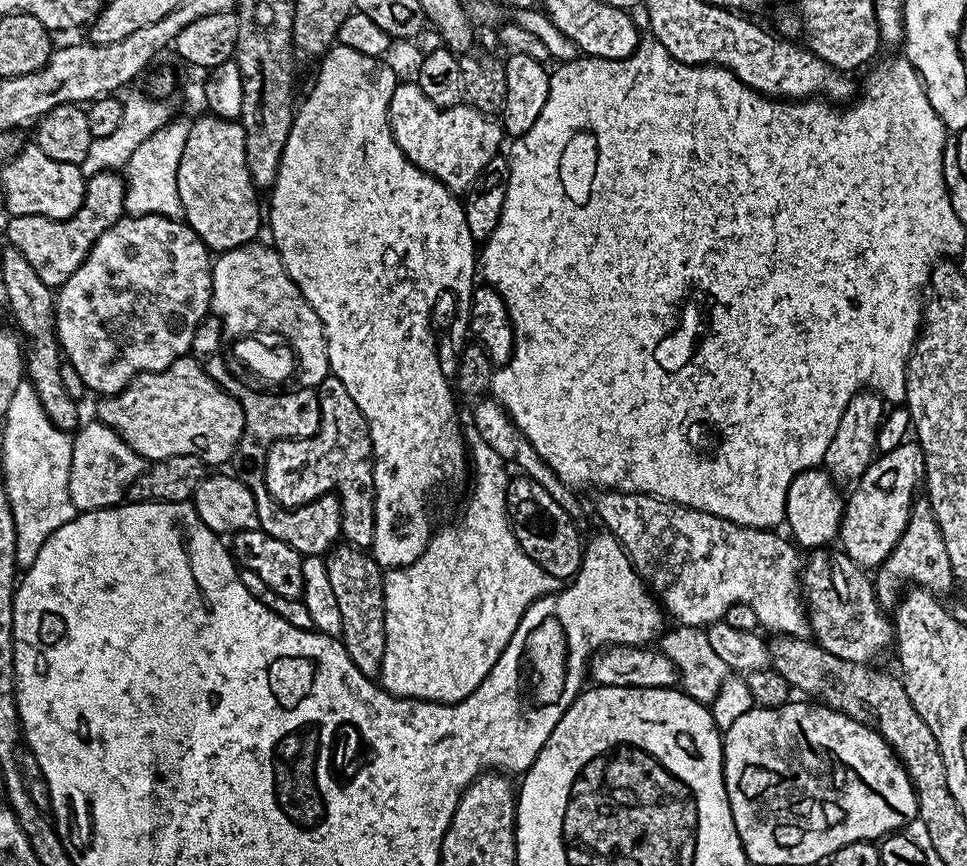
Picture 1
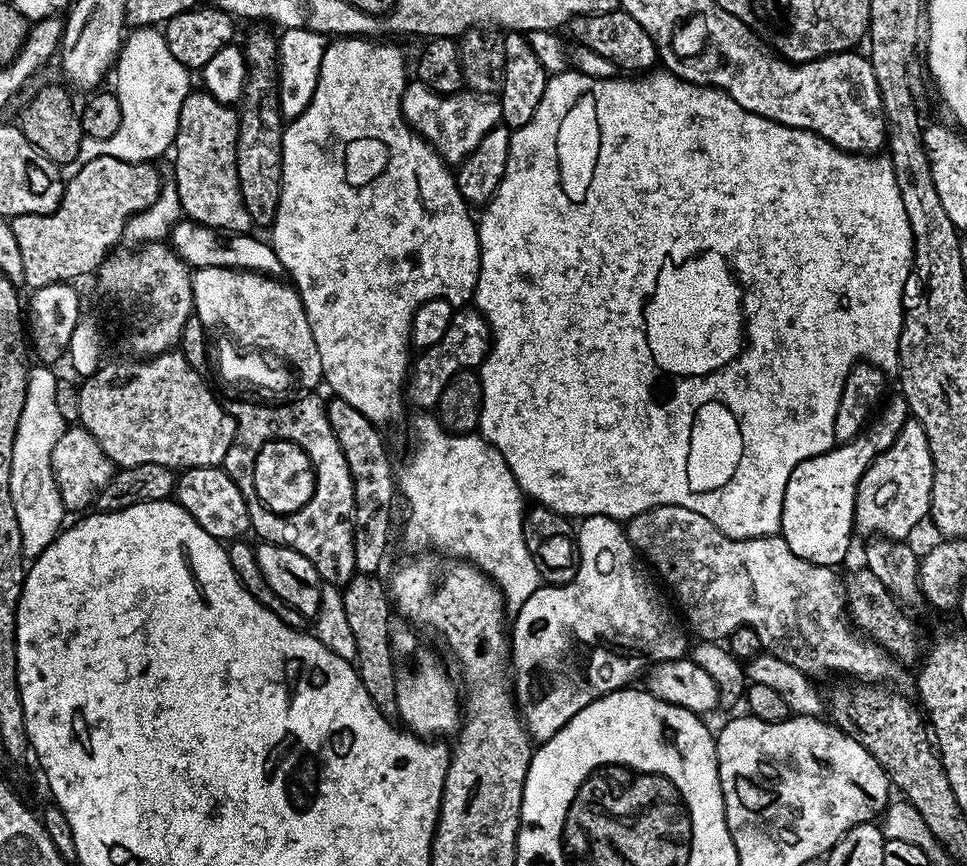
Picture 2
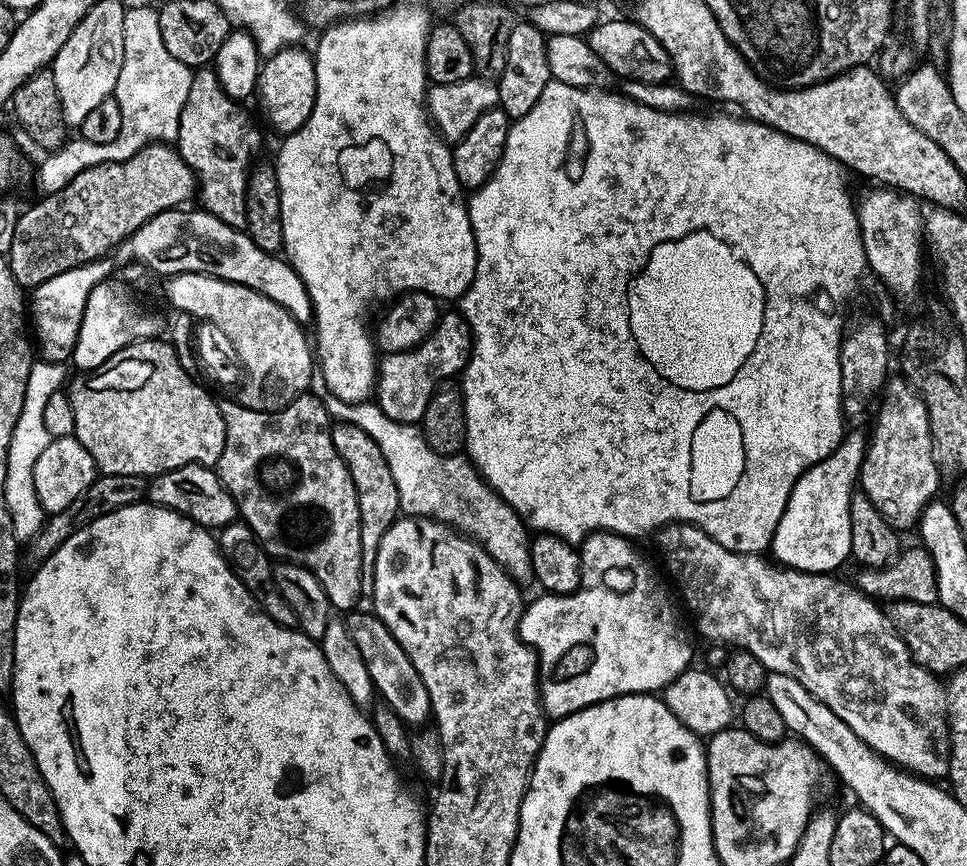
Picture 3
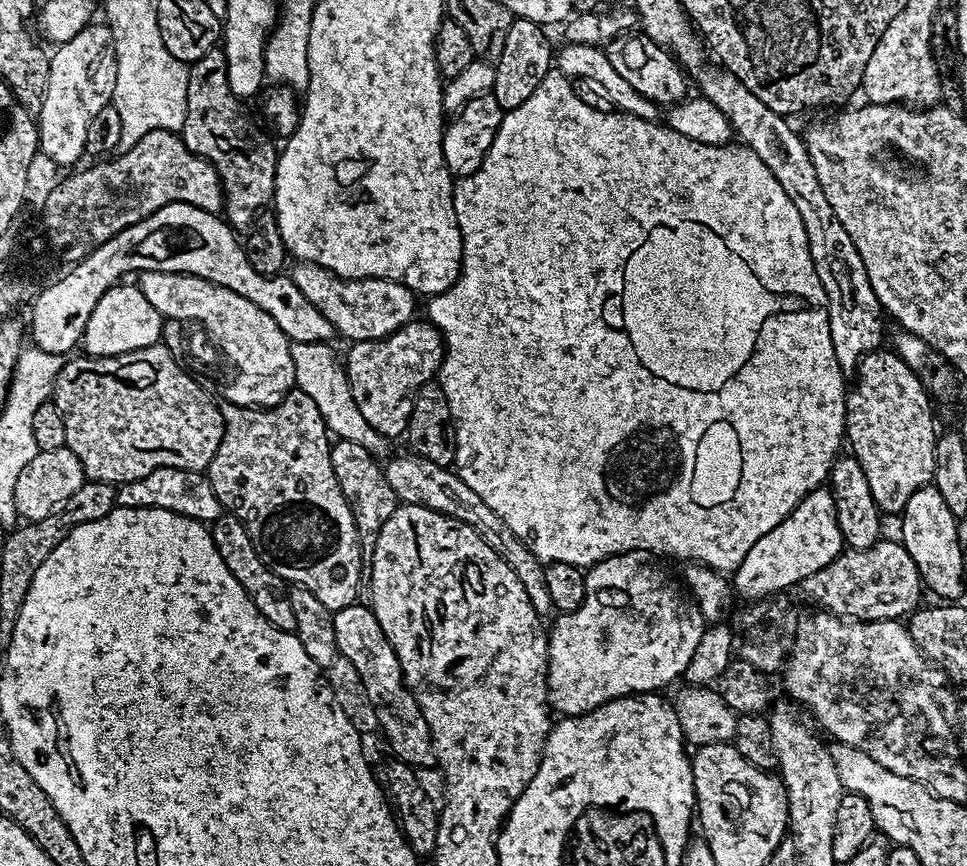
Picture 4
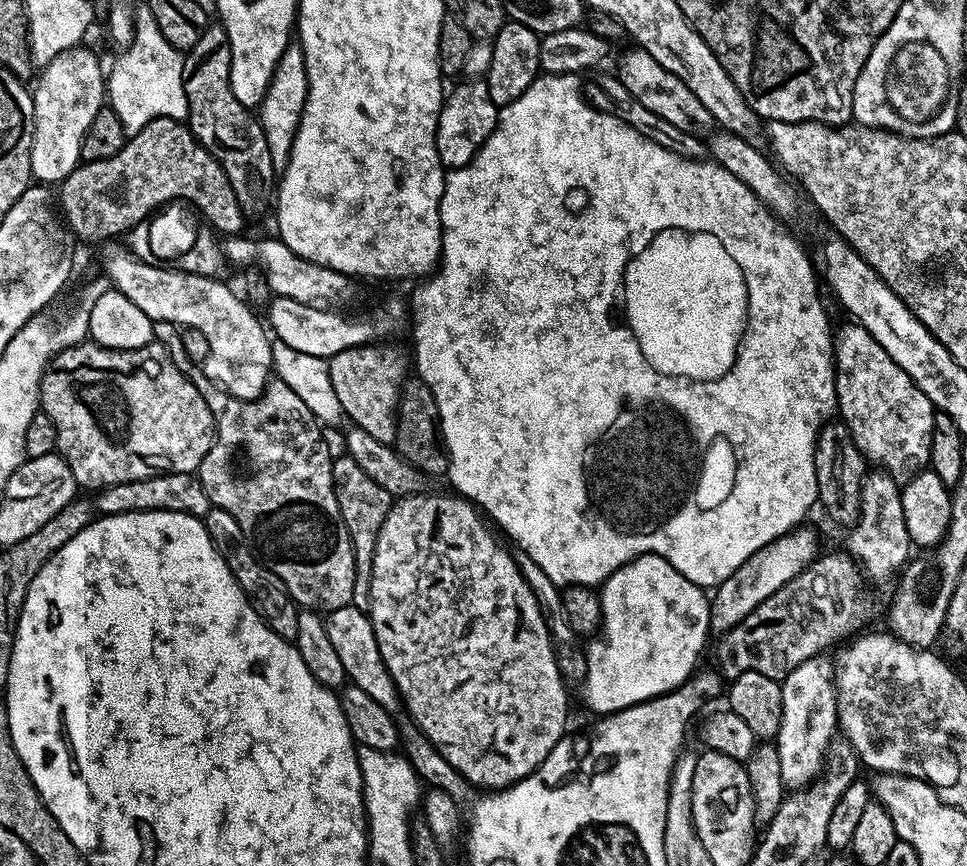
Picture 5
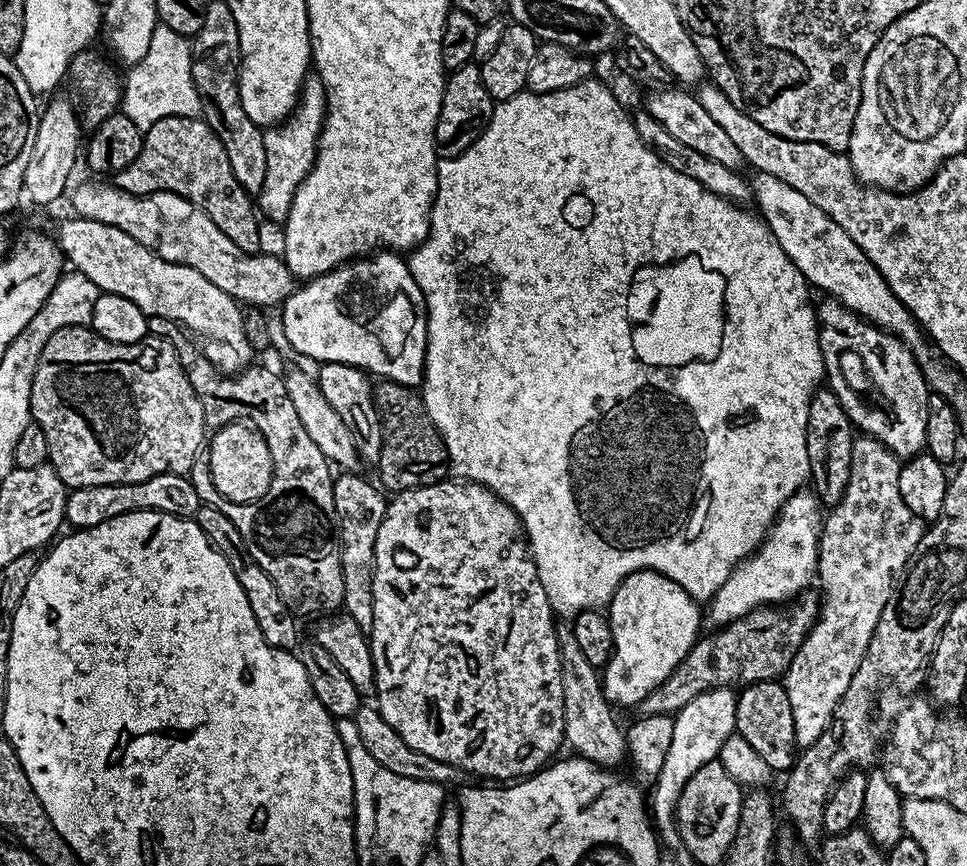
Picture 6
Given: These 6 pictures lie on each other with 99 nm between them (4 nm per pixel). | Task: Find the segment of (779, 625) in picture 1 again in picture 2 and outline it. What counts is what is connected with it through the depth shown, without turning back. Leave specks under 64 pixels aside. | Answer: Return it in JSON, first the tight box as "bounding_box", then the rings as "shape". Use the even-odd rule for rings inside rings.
{"bounding_box":[626,506,898,685],"shape":[[[658,506],[646,510],[627,521],[626,531],[628,541],[647,561],[651,571],[668,583],[667,591],[676,595],[675,603],[678,608],[680,603],[679,611],[687,627],[691,631],[693,628],[701,641],[720,642],[731,636],[734,630],[752,628],[767,655],[798,666],[798,670],[810,678],[817,678],[823,672],[841,672],[844,678],[875,685],[892,682],[888,680],[895,678],[898,671],[896,661],[883,648],[854,631],[846,615],[846,597],[842,580],[836,577],[837,569],[798,558],[794,550],[786,546],[783,536],[777,534],[735,540],[722,534],[710,518],[702,518],[702,514],[694,514],[694,510],[686,510],[682,506]]]}

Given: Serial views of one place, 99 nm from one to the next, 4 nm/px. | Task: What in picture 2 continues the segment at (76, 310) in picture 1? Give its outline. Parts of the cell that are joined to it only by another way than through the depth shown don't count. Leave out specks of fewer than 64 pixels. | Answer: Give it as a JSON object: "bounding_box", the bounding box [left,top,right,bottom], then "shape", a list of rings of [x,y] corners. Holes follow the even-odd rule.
{"bounding_box":[100,242,194,357],"shape":[[[168,242],[144,243],[135,250],[117,251],[100,265],[100,288],[124,319],[124,344],[133,357],[161,356],[179,345],[182,326],[194,314],[192,274],[193,269]]]}

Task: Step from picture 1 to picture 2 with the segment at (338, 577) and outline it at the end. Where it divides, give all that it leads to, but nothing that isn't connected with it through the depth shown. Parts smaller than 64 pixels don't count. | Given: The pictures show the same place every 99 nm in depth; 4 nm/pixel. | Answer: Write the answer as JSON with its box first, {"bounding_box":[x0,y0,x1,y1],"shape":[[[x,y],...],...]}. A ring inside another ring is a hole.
{"bounding_box":[343,575,398,721],"shape":[[[355,575],[348,584],[343,585],[346,618],[350,622],[350,630],[354,634],[356,658],[354,667],[360,676],[362,686],[366,686],[366,694],[378,706],[378,710],[387,720],[395,721],[398,717],[396,705],[396,660],[392,646],[393,629],[388,628],[388,619],[394,616],[394,608],[390,603],[390,592],[379,584],[379,579],[371,576]]]}

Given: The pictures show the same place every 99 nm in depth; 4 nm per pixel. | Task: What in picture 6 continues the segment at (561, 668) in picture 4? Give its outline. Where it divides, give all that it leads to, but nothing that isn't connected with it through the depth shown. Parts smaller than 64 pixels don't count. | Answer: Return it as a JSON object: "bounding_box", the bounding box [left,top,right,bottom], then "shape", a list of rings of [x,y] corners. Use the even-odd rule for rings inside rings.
{"bounding_box":[602,568,701,706],"shape":[[[644,568],[641,572],[630,574],[620,583],[612,595],[606,615],[612,626],[616,652],[610,662],[602,669],[604,693],[608,703],[613,706],[632,704],[638,706],[688,657],[688,651],[696,645],[700,632],[701,605],[678,582],[666,578],[661,572],[651,572]]]}

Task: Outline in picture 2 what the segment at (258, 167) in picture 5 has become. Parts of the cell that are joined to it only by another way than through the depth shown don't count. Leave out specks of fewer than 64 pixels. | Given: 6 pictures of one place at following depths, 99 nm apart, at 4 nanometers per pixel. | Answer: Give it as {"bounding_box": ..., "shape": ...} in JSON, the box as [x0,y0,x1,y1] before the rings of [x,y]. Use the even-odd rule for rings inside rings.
{"bounding_box":[174,90,253,233],"shape":[[[203,90],[189,91],[182,102],[180,128],[176,131],[176,175],[174,181],[183,215],[220,232],[247,233],[253,227],[242,202],[236,169],[236,143],[240,117],[235,107],[218,102]]]}

